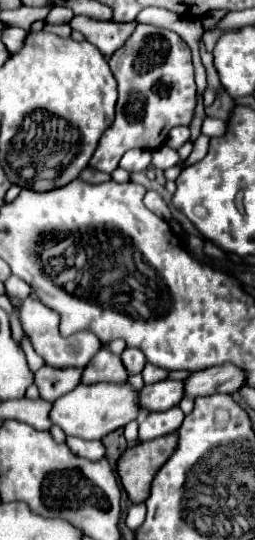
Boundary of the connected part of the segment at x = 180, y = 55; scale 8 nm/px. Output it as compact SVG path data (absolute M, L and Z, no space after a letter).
M136 25L130 39L110 57L108 63L118 81L116 119L102 135L98 149L90 159L90 167L104 173L112 173L128 149L158 149L172 127L190 123L192 109L196 105L190 49L174 31Z

